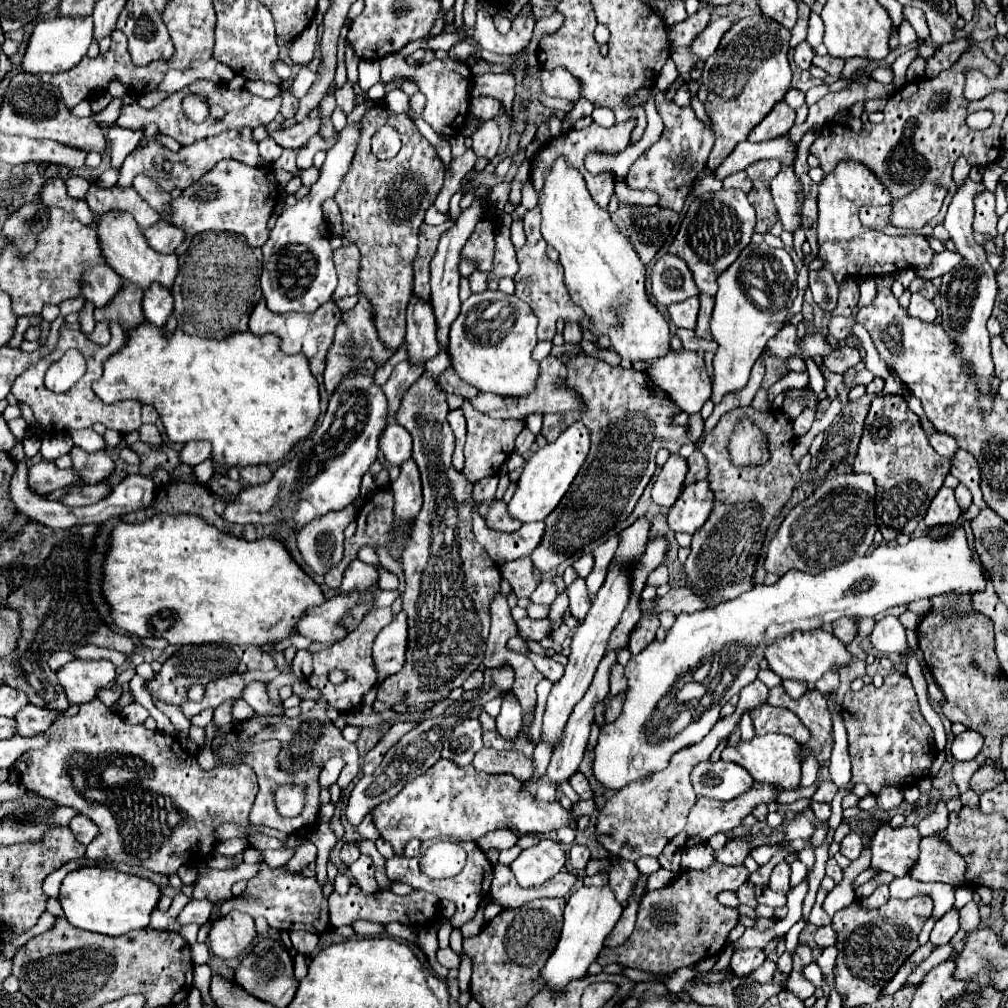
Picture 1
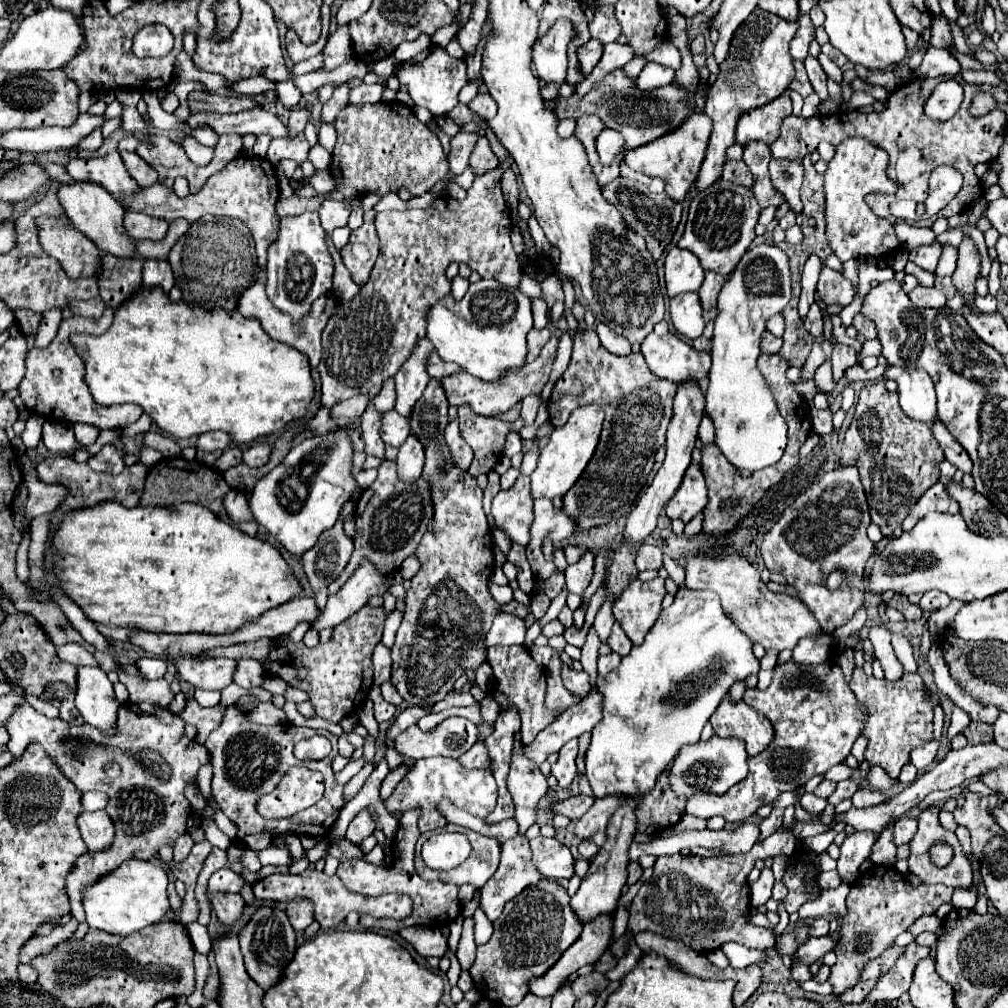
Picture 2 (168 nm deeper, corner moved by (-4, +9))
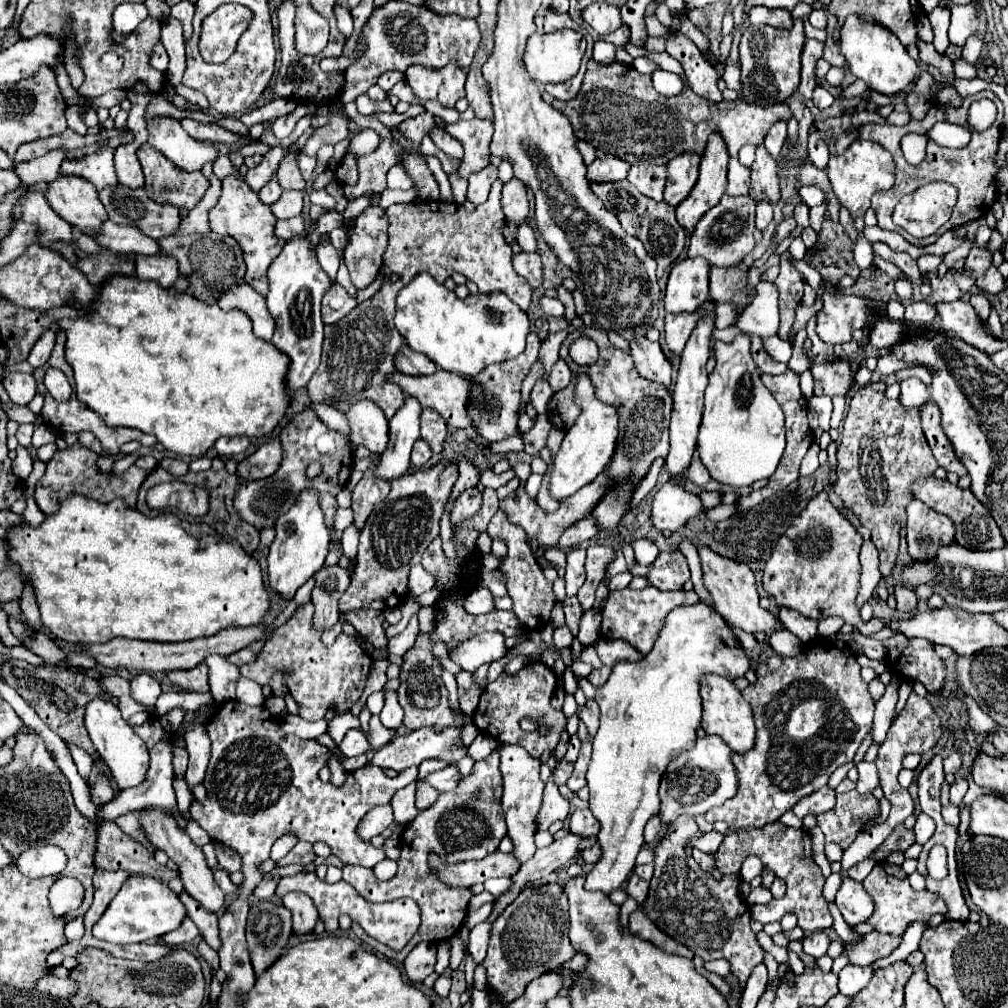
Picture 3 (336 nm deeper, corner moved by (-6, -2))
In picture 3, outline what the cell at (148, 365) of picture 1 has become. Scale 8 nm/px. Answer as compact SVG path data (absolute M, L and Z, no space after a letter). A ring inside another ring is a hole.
M115 275L103 285L103 289L97 297L97 303L91 307L87 317L63 319L63 321L59 321L59 327L67 333L65 357L77 375L77 395L81 399L81 403L91 407L101 417L103 423L107 423L111 427L133 427L143 433L151 433L157 437L157 441L167 451L173 451L177 455L203 457L213 447L213 443L223 435L225 437L245 435L249 439L259 439L259 437L271 435L291 405L291 395L289 395L287 383L285 383L285 375L289 371L289 357L285 353L281 353L277 347L273 347L271 343L257 339L251 331L251 319L245 313L241 313L241 311L227 313L227 311L219 309L219 305L213 305L213 307L205 305L187 293L177 295L175 289L161 289L153 281L141 281L137 277Z

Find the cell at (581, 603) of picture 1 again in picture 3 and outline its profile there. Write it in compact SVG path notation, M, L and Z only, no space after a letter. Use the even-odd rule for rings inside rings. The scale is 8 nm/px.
M569 549L567 551L567 571L565 571L565 585L567 597L575 597L585 583L585 549Z

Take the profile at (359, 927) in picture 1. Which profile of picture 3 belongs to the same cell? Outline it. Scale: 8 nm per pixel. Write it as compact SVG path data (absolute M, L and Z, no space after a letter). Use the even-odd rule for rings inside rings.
M419 943L405 959L405 969L411 981L423 981L427 975L435 971L437 963L437 949L433 943Z

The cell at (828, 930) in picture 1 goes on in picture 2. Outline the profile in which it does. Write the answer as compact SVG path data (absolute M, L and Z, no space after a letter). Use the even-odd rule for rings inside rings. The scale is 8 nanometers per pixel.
M817 918L811 926L809 926L809 936L825 936L829 934L829 922L825 918Z

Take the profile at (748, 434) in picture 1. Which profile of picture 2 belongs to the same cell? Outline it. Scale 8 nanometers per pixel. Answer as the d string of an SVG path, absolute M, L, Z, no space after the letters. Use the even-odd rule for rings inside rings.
M747 252L719 294L719 316L715 318L715 334L711 340L713 364L705 394L705 412L713 420L717 448L735 468L747 468L751 472L779 462L787 446L787 424L777 410L771 388L757 368L757 358L765 320L783 312L791 298L787 262L783 270L783 294L751 294L747 290L745 272L755 258Z

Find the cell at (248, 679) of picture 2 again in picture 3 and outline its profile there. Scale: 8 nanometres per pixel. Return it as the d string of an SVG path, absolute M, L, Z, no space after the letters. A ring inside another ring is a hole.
M211 655L205 659L205 663L209 667L209 685L215 701L225 703L229 699L235 699L235 683L241 677L239 667L229 663L221 655Z

